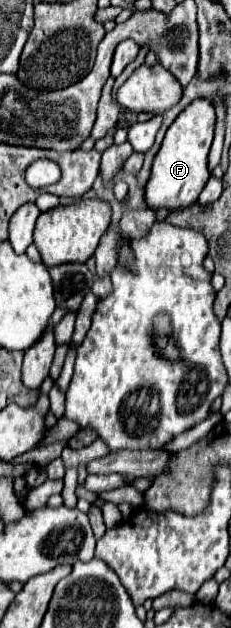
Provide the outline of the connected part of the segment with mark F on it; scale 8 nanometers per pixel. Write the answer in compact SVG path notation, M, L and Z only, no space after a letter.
M197 99L179 113L179 117L167 129L163 145L153 161L151 179L145 187L147 207L151 207L153 211L159 207L175 211L189 207L197 201L201 189L209 179L207 155L213 143L213 131L215 131L215 109L209 99Z

